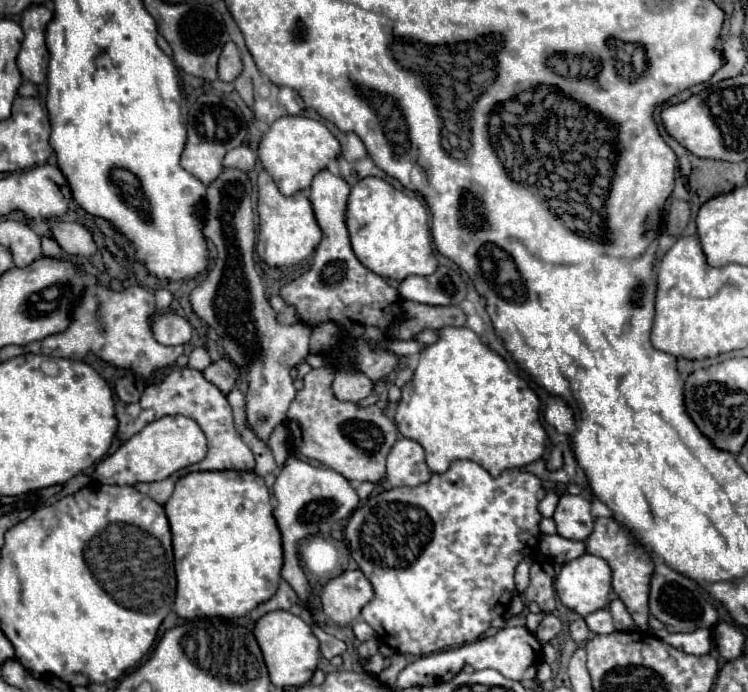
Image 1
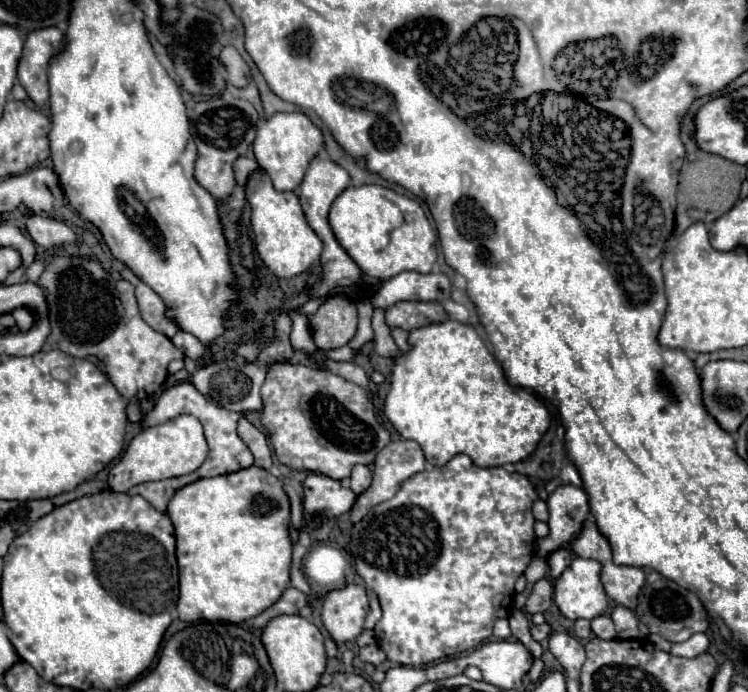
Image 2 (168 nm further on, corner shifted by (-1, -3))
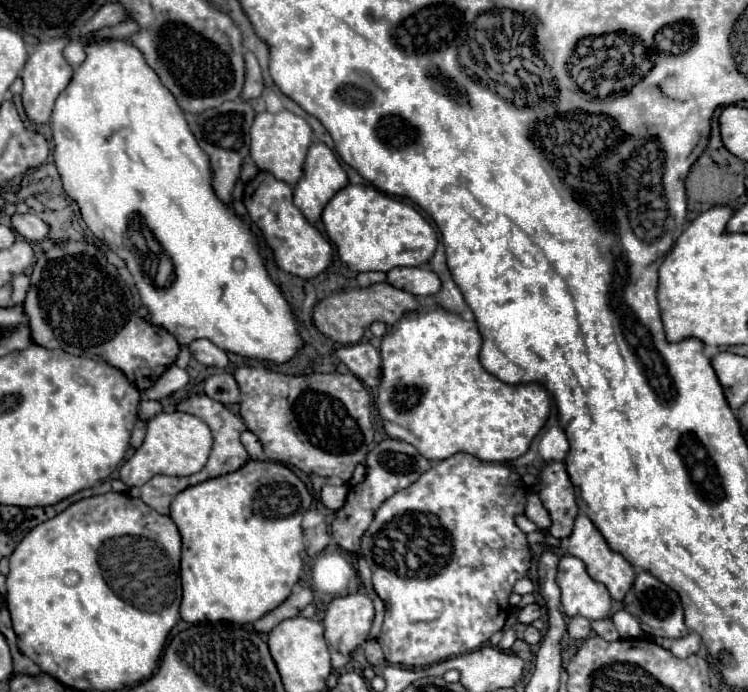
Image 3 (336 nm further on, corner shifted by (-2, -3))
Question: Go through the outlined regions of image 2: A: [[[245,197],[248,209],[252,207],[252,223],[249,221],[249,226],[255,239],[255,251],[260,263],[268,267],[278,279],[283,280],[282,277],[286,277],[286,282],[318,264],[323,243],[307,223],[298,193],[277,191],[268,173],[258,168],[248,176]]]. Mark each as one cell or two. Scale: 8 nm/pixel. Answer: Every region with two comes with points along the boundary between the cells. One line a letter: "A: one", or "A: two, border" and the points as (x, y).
A: one

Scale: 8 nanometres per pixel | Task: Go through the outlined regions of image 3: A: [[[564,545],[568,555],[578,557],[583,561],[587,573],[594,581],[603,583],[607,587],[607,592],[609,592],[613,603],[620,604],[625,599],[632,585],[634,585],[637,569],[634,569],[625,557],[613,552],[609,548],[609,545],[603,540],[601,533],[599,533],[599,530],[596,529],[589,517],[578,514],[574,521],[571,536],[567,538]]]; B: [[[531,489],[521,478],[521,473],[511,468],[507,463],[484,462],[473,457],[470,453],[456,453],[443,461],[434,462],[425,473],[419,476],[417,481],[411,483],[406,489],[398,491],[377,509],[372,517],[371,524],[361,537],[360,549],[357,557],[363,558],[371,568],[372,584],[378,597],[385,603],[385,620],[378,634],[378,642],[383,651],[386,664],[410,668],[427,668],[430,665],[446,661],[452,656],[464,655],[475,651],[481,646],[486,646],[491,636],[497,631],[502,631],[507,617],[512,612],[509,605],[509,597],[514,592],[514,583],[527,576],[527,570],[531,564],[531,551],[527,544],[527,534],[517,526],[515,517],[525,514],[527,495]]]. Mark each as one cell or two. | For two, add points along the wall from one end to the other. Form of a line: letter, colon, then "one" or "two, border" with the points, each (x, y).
A: one
B: one

